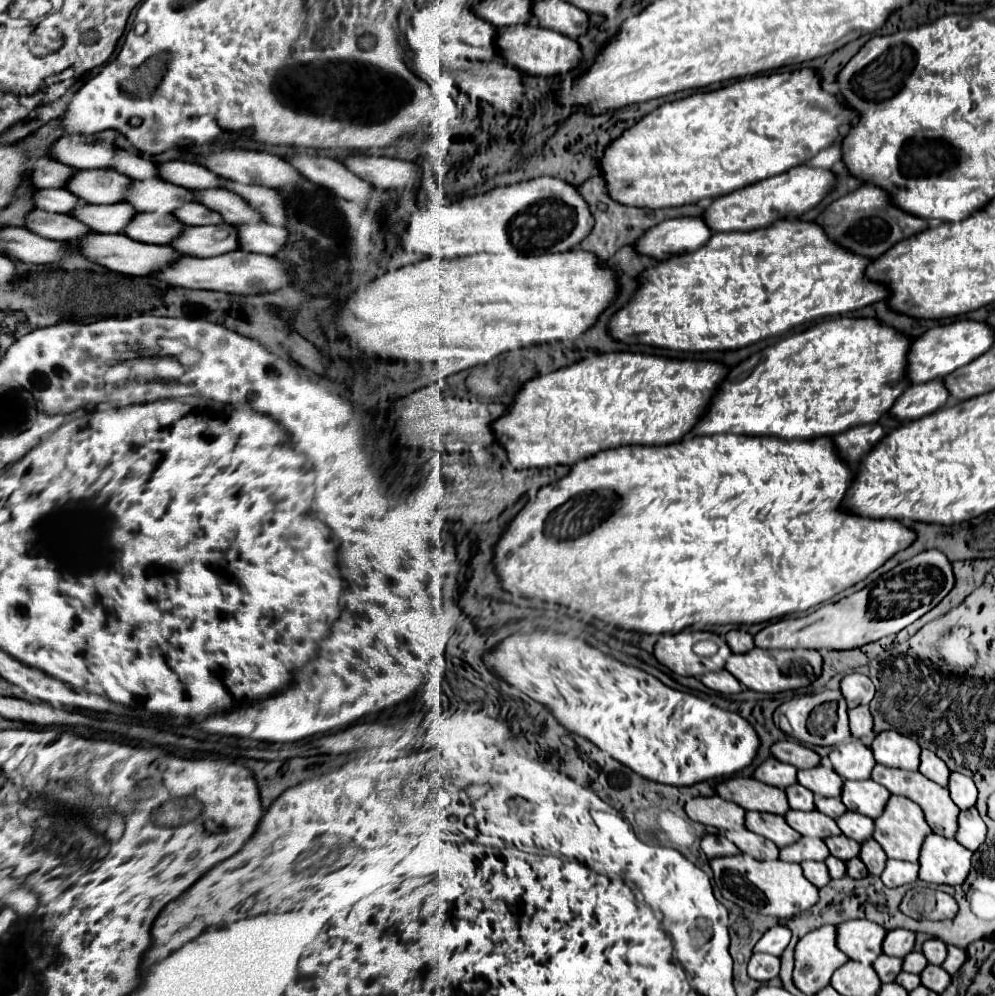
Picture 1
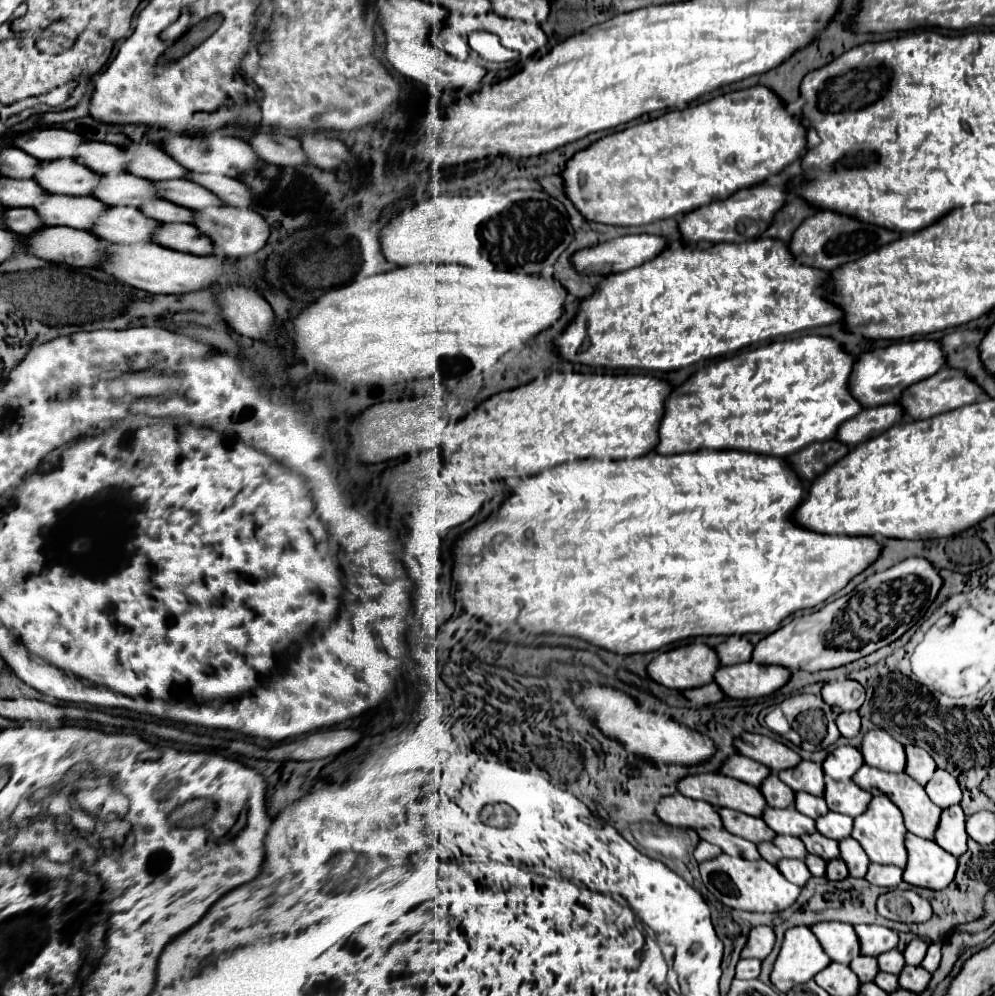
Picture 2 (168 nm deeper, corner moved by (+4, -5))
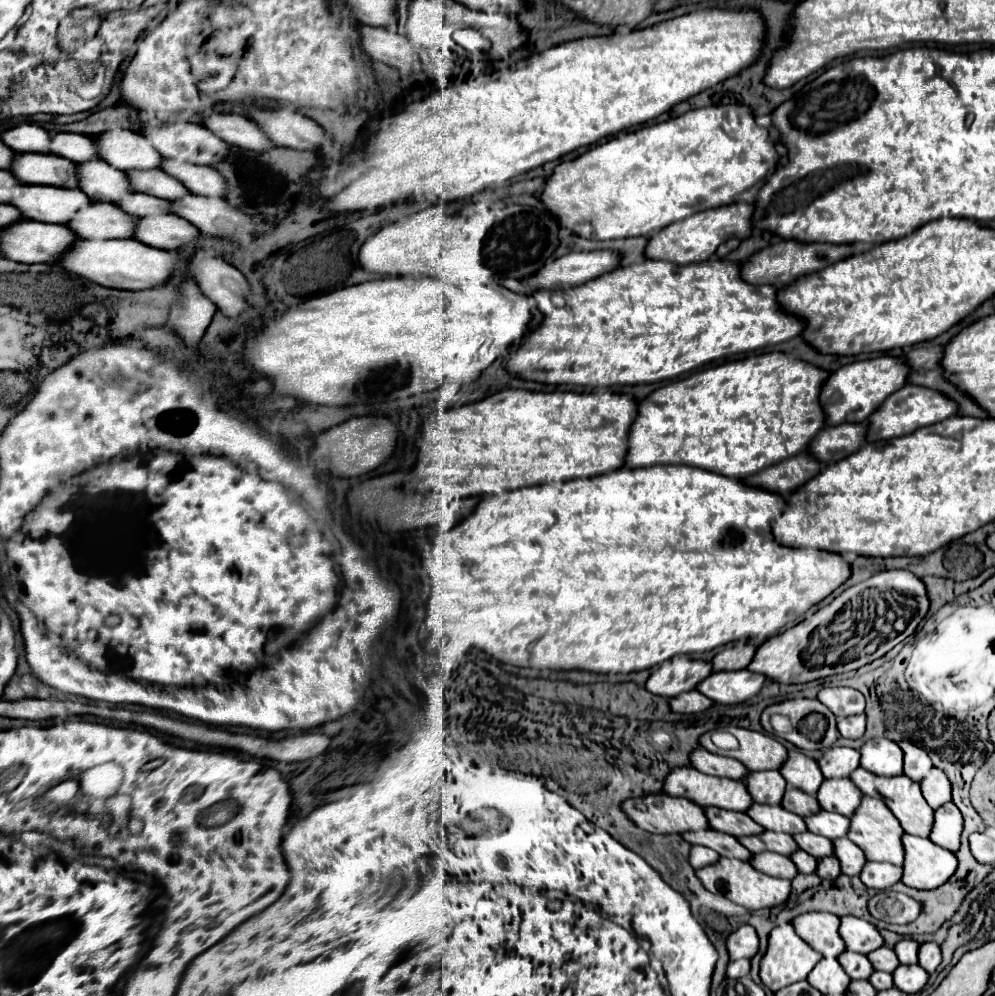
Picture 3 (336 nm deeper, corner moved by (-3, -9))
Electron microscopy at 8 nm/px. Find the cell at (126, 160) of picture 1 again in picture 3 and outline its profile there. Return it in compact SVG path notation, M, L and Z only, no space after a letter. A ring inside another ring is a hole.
M54 132L54 134L50 134L50 140L52 140L52 154L68 158L76 164L98 158L94 140L90 136L70 134L70 132Z

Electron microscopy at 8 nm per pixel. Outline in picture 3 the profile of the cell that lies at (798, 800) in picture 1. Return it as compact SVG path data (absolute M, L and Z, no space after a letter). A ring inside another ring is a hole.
M776 770L748 772L742 782L744 782L750 798L758 804L778 806L784 796L784 790L786 790L784 778L780 774L776 774Z

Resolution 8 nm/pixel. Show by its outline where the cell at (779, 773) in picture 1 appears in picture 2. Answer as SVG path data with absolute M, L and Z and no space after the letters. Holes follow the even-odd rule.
M731 756L720 772L725 776L731 776L731 778L737 778L741 782L747 782L747 784L753 784L753 786L759 786L763 784L763 780L771 774L771 770L765 766L765 764L759 764L747 756Z

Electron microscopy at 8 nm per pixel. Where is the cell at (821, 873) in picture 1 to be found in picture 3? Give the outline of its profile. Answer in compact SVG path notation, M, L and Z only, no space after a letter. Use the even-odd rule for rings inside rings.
M762 852L762 854L754 854L750 858L750 864L764 872L764 874L770 874L770 876L776 876L776 878L786 878L790 880L794 874L796 874L796 866L792 864L792 860L788 856L782 856L782 854L776 854L776 852Z

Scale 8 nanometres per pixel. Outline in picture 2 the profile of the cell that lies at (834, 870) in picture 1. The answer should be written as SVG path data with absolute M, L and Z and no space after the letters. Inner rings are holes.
M809 854L807 860L805 860L805 864L809 866L809 872L811 872L813 876L825 876L825 872L827 872L827 862L821 860L819 856Z

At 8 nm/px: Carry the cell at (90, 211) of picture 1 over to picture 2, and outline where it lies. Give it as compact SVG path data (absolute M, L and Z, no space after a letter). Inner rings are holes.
M45 196L45 204L37 204L35 212L45 220L45 226L69 226L75 230L91 230L95 220L105 212L107 206L93 196Z

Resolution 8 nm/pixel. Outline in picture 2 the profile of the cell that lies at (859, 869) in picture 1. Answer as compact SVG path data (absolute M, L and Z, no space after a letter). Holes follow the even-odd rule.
M837 858L837 860L829 860L827 862L827 878L829 880L843 880L849 876L849 870L847 870L847 864Z

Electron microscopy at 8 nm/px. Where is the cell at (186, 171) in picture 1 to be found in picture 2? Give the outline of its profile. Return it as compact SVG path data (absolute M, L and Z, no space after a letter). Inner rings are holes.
M129 144L129 172L151 182L187 178L187 170L153 144Z

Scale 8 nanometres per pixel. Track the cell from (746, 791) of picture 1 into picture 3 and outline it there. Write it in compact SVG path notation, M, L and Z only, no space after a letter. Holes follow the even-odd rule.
M692 766L674 768L664 778L662 792L688 798L698 806L716 806L736 812L746 812L752 804L752 798L740 780L708 776L694 770Z

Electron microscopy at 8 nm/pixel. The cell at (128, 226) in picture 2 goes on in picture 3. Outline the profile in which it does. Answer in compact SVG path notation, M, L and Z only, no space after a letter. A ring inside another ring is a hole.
M90 202L84 208L80 208L66 226L78 236L78 238L132 238L132 220L126 212L120 212L114 204L104 202Z

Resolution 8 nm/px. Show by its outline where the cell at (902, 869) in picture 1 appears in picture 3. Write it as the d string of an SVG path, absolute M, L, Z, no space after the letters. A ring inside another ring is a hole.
M866 862L860 872L860 880L868 888L876 890L892 888L896 882L900 882L900 878L902 878L902 868L888 862Z

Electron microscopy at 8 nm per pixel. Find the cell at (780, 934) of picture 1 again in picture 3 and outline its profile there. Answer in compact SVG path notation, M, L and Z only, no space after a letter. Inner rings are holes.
M740 926L738 930L730 932L726 938L726 948L730 960L752 958L758 952L758 936L752 926Z

